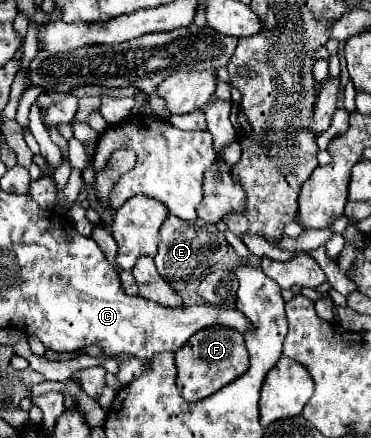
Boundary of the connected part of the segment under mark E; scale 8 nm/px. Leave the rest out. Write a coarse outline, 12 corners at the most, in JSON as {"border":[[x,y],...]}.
{"border":[[169,216],[155,266],[173,288],[201,280],[227,252],[213,224]]}

